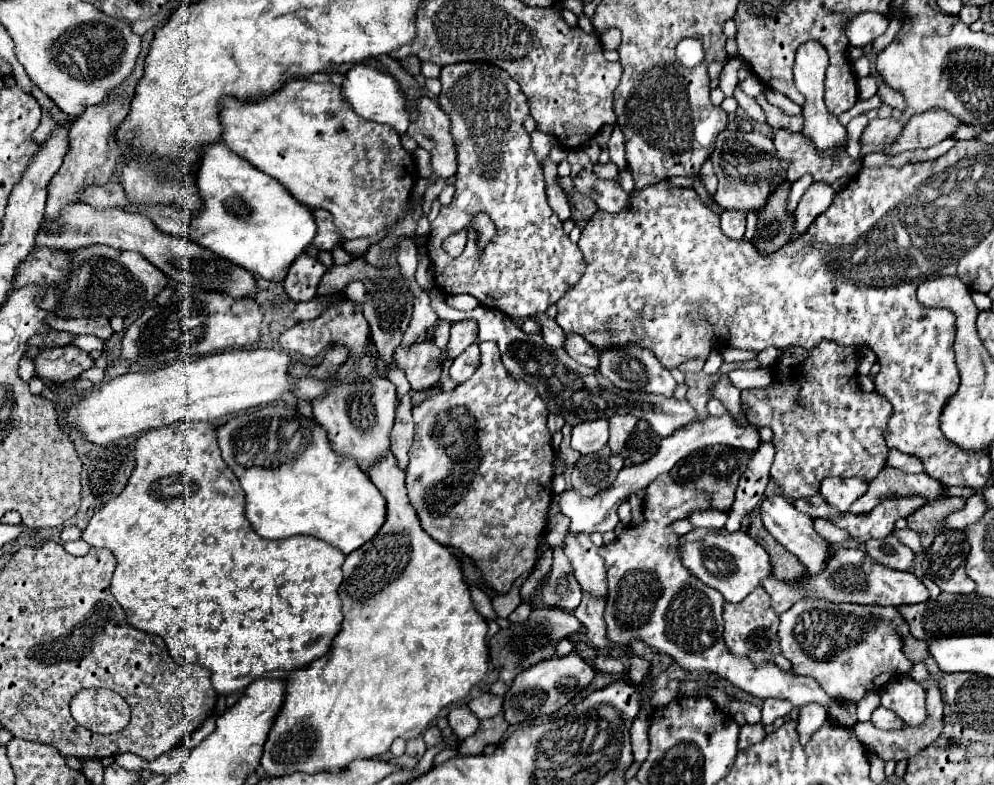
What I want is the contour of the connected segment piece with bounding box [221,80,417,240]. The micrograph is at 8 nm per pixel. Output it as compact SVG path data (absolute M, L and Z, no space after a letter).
M295 80L259 102L225 100L221 124L223 142L235 154L279 180L309 208L329 210L345 240L367 238L387 230L407 208L407 200L411 198L411 190L417 180L413 154L401 146L399 134L393 128L357 116L351 104L343 98L341 86L333 82L317 84L311 80Z

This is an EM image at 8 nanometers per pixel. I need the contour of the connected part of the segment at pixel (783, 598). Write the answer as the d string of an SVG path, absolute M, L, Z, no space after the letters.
M833 548L827 558L823 572L811 574L809 570L793 582L777 580L773 574L763 578L763 590L771 596L773 612L779 616L789 610L797 600L825 600L833 604L881 604L881 606L903 606L903 604L919 604L929 598L927 588L913 572L895 572L867 556L861 548Z

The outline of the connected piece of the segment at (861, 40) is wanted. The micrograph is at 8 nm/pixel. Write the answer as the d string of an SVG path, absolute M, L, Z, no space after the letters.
M861 12L845 22L845 36L851 46L867 46L889 26L889 18L879 12Z

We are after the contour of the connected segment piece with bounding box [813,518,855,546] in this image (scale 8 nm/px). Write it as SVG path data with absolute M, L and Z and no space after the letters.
M815 518L815 530L825 538L829 540L831 544L847 544L847 546L853 546L855 538L847 532L847 530L841 530L837 528L835 524L831 524L831 520L825 520L825 518Z

